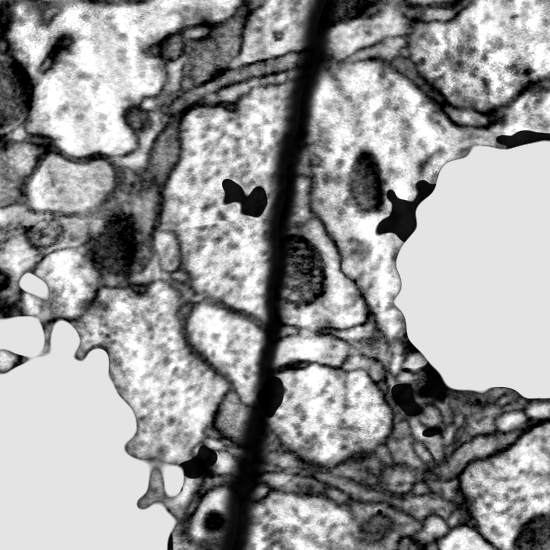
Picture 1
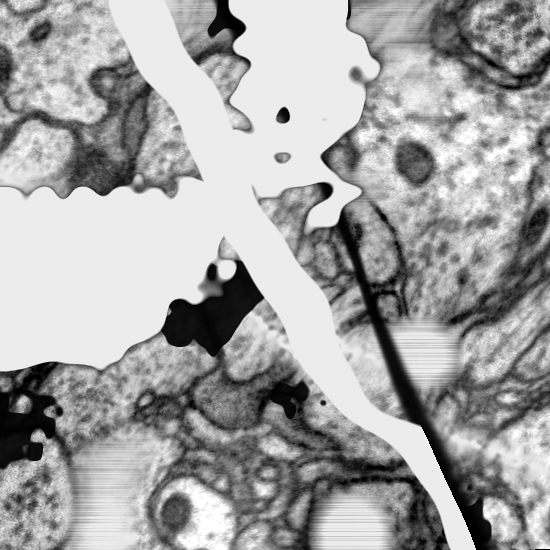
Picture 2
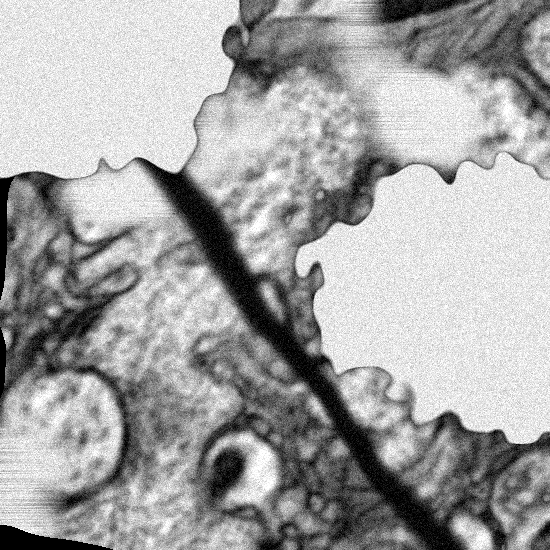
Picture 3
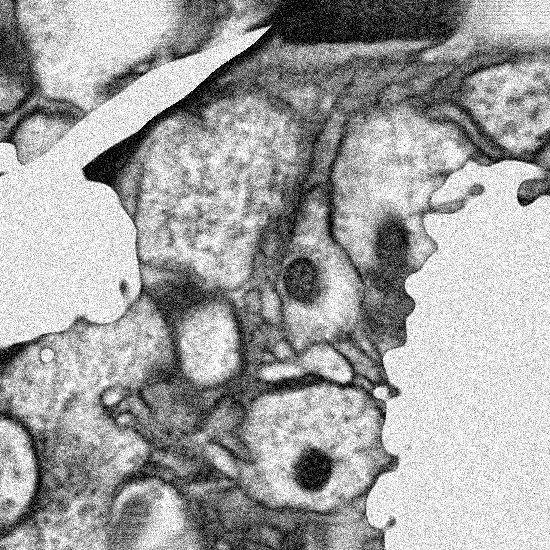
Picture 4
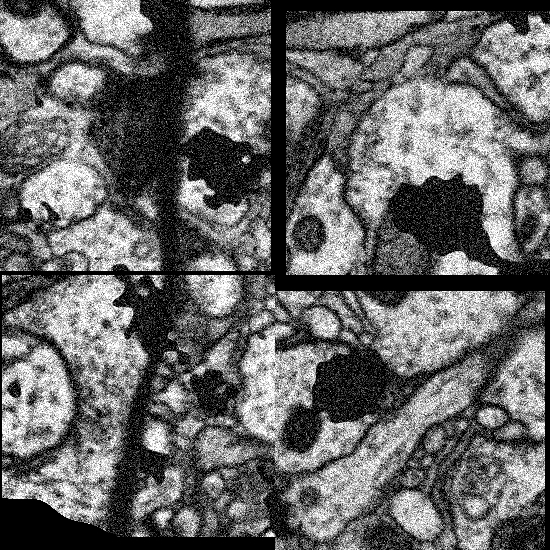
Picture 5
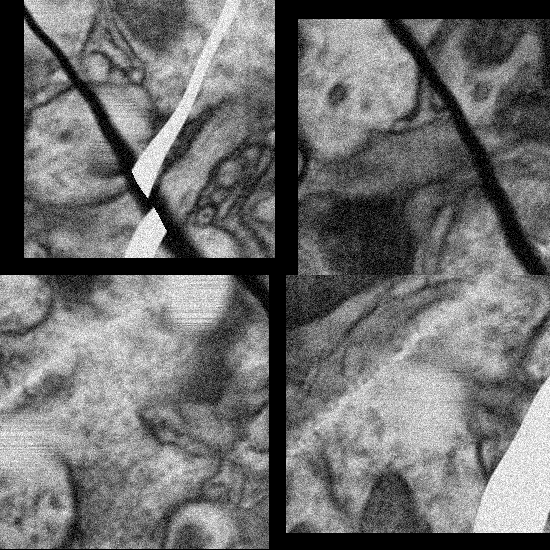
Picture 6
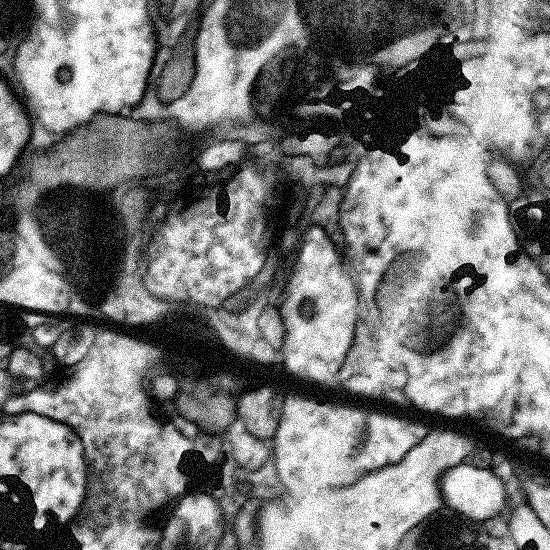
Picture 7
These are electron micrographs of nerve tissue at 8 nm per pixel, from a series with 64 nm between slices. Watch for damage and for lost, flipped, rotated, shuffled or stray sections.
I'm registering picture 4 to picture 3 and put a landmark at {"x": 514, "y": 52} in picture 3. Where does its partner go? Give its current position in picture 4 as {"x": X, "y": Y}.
{"x": 458, "y": 99}

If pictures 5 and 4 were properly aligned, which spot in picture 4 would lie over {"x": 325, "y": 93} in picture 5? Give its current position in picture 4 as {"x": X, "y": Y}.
{"x": 302, "y": 126}

